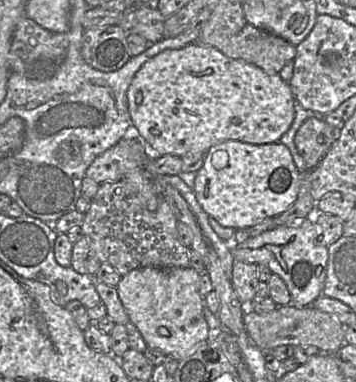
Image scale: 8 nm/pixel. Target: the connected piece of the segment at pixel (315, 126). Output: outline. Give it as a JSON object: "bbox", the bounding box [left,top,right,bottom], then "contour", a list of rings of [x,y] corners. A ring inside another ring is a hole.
{"bbox":[294,118,339,170],"contour":[[[309,118],[302,123],[294,136],[294,144],[307,170],[313,170],[321,162],[339,132],[325,119]]]}

